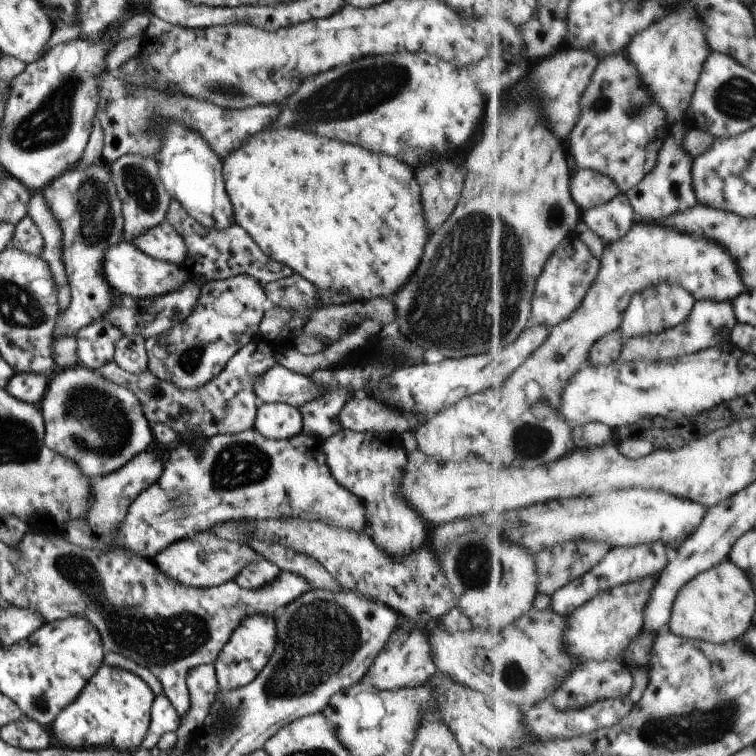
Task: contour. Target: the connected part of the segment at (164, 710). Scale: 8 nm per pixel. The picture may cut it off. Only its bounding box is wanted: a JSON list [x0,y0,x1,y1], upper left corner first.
[141,693,181,751]

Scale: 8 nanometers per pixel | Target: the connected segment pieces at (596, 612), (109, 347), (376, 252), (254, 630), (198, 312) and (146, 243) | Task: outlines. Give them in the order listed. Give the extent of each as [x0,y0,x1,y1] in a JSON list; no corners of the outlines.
[[565,577,658,662],[75,318,123,370],[223,126,428,300],[213,615,276,690],[145,275,266,389],[132,220,186,266]]

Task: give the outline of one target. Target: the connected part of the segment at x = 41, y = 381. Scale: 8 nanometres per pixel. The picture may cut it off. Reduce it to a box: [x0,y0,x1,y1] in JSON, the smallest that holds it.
[5,373,48,406]

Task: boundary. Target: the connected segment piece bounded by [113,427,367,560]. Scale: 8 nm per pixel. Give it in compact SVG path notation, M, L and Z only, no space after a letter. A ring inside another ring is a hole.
M253 427L252 429L233 434L218 434L211 437L205 442L203 449L198 452L194 445L185 444L184 442L176 443L171 450L165 455L163 472L159 479L149 488L142 490L140 495L132 502L128 508L124 521L117 527L113 534L113 544L116 550L127 551L128 553L140 556L141 558L153 560L162 550L165 550L173 543L181 539L191 538L196 534L210 531L212 528L229 521L260 521L261 519L290 519L298 518L308 521L321 521L325 524L333 525L346 530L364 531L367 526L367 506L358 496L341 486L332 476L327 466L325 453L323 452L322 440L317 437L310 437L303 432L298 437L287 440L266 439L261 436Z

